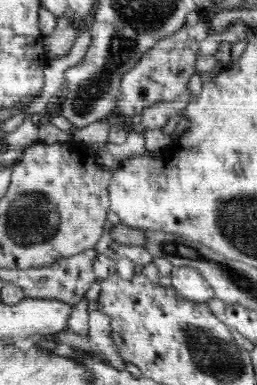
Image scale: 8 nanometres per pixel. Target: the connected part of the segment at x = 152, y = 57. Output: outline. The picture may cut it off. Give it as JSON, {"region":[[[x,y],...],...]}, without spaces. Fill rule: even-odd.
{"region":[[[199,21],[194,26],[185,24],[177,33],[161,38],[148,49],[143,57],[132,67],[132,70],[122,76],[120,94],[115,113],[120,117],[142,115],[144,108],[149,108],[158,102],[174,102],[186,93],[185,87],[195,72],[195,64],[199,55],[200,42],[208,36],[207,22]]]}

